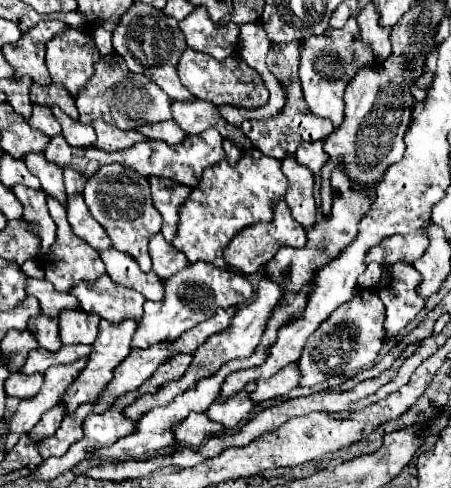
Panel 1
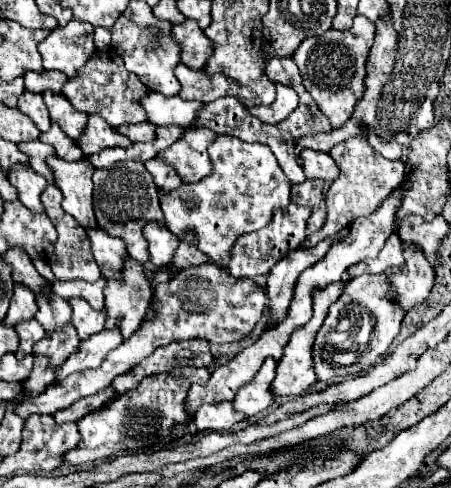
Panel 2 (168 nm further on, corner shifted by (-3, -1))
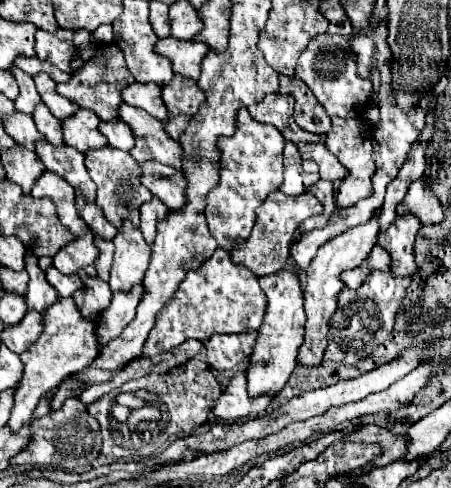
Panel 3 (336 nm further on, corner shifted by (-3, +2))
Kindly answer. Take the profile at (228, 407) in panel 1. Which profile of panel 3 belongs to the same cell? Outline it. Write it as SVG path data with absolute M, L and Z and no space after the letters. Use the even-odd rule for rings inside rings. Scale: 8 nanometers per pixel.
M284 268L272 276L260 278L260 288L268 298L268 308L264 312L262 326L258 328L258 342L250 356L250 368L246 374L250 396L260 396L268 392L276 394L284 388L284 384L296 368L296 356L304 340L306 322L304 292L300 286L300 272L296 272L296 268Z

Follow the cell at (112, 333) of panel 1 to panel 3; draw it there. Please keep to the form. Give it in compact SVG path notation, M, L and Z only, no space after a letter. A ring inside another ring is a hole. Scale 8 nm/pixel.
M124 220L114 244L116 252L108 280L112 292L130 290L136 284L142 284L144 272L150 264L150 246L146 244L142 232L130 220Z

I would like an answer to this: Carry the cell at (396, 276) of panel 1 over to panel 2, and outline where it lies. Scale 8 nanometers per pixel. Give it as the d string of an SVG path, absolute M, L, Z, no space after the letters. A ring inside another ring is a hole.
M402 245L406 265L388 269L388 281L394 287L394 299L400 305L402 311L410 311L424 303L430 297L430 291L434 287L434 269L424 259L422 251L418 251L414 245Z

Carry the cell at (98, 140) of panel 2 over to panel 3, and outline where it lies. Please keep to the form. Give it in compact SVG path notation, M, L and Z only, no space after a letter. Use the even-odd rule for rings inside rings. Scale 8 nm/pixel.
M80 108L68 120L62 120L62 136L64 144L76 148L78 152L86 152L90 148L104 148L108 140L98 130L98 116Z

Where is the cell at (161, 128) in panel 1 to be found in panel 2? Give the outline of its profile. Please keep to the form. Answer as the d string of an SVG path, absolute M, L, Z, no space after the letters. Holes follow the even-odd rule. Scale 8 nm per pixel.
M142 121L142 123L136 123L136 125L122 125L122 127L118 127L118 131L132 141L152 143L156 139L156 125L148 123L148 121Z

